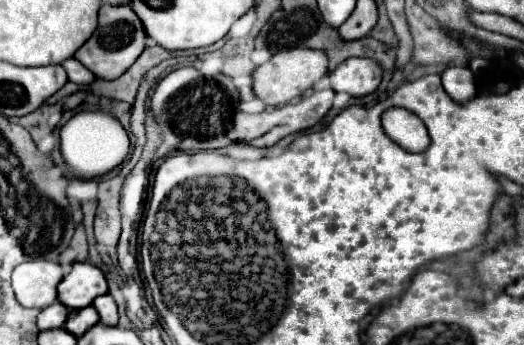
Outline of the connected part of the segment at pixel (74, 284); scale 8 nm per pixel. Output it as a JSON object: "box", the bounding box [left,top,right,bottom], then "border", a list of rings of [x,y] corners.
{"box":[58,262,108,310],"border":[[[88,262],[72,264],[70,274],[66,274],[58,284],[58,300],[72,310],[90,306],[94,298],[102,294],[108,294],[106,278],[100,268]]]}

